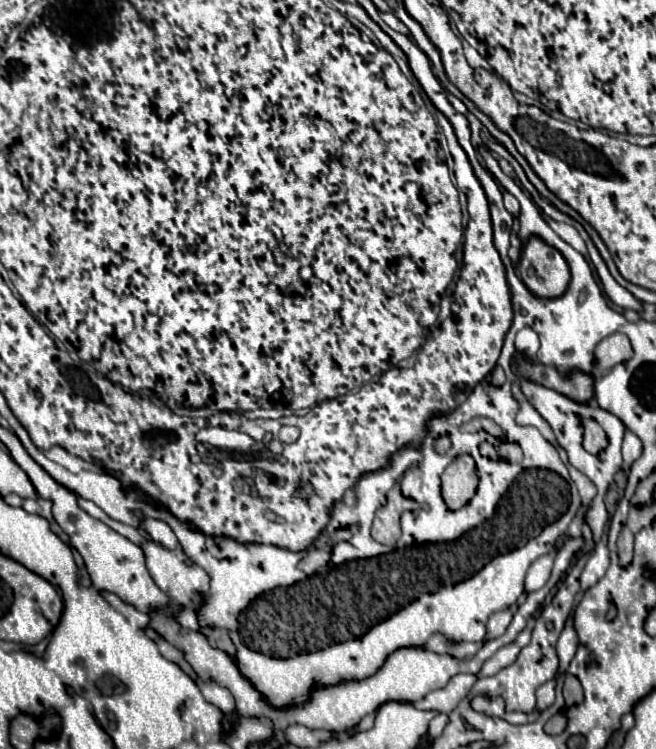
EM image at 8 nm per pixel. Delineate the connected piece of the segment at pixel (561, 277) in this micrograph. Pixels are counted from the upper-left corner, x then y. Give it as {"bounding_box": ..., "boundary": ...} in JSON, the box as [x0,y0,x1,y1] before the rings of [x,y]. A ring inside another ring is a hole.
{"bounding_box":[519,237,571,297],"boundary":[[[531,237],[521,253],[519,261],[521,281],[537,297],[559,297],[565,293],[571,273],[565,257],[539,237]]]}

